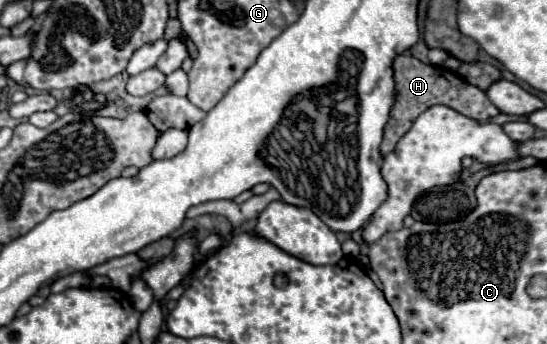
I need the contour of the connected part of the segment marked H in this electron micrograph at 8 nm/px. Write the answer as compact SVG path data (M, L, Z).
M403 53L403 55L397 55L395 57L395 63L393 63L393 77L395 77L395 103L391 107L391 115L389 115L389 121L383 129L383 143L379 145L379 151L381 155L387 155L395 149L397 141L409 131L411 123L423 113L427 111L429 107L433 105L445 105L445 107L451 107L459 113L463 113L465 117L471 117L475 121L487 121L487 119L493 119L499 109L487 99L487 95L477 89L477 87L471 87L471 83L467 83L463 77L459 77L457 73L449 71L449 69L441 69L441 67L435 67L435 65L427 65L427 63L421 63L419 59L415 59L413 55L409 53Z

